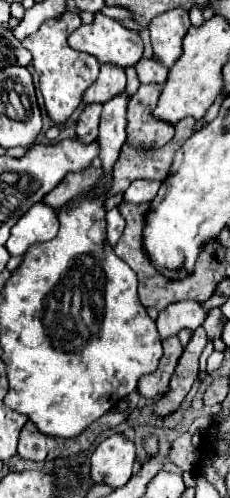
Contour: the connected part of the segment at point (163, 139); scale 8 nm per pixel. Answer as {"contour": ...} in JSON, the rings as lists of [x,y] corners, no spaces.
{"contour":[[[140,85],[140,89],[134,93],[134,97],[128,103],[126,143],[134,149],[162,147],[174,135],[174,127],[170,123],[162,123],[160,119],[152,117],[152,109],[158,103],[158,95],[160,95],[160,85]]]}

